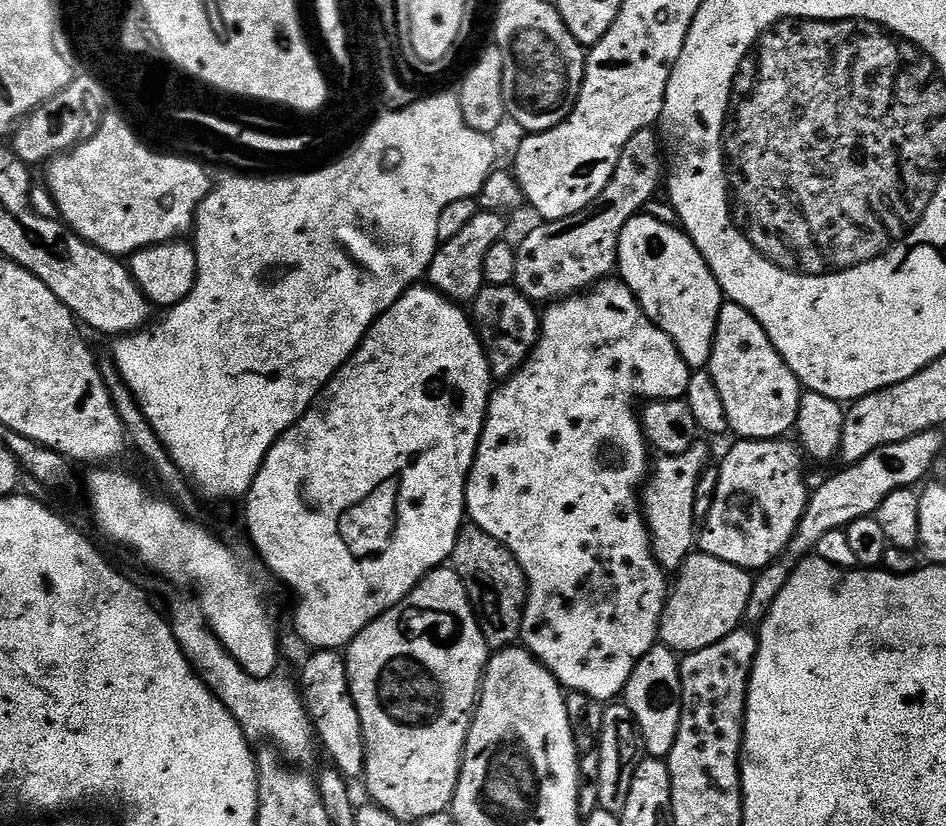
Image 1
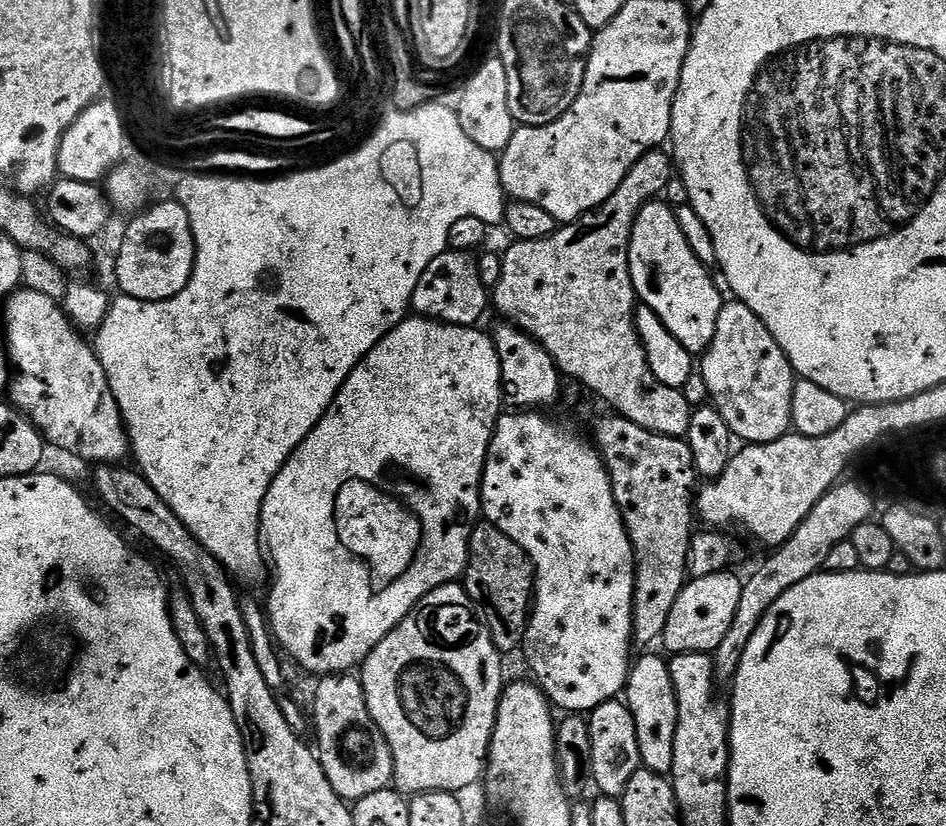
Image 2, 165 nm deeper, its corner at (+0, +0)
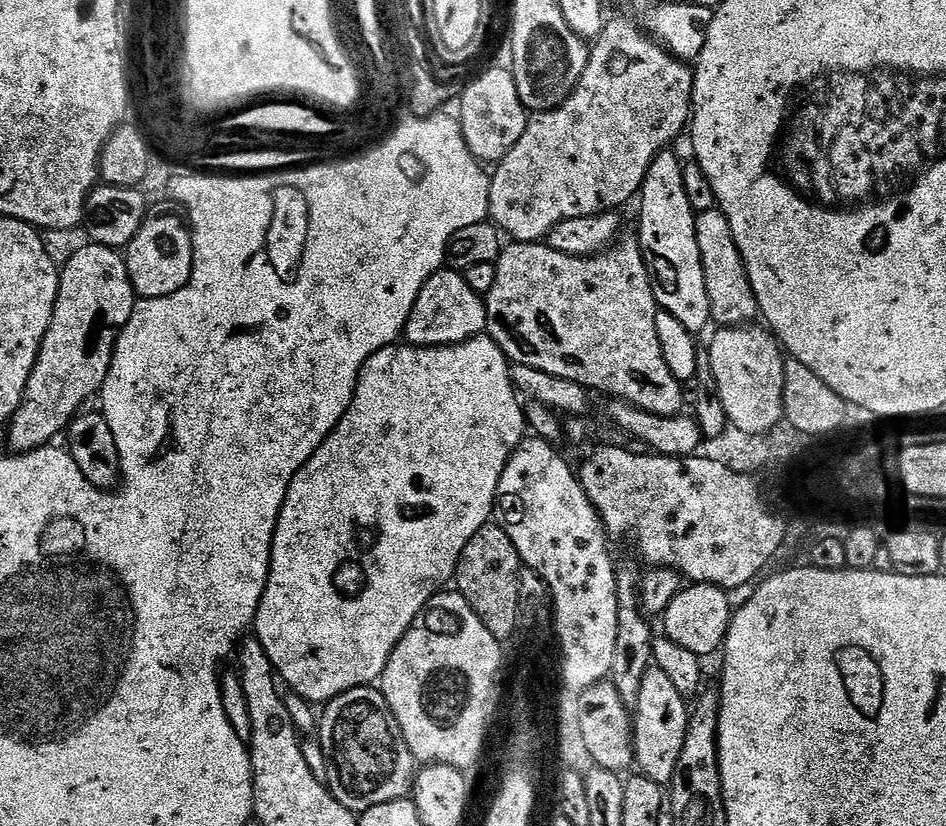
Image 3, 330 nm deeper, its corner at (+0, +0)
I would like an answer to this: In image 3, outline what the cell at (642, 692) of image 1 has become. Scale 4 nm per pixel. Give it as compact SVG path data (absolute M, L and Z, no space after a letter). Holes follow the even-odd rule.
M650 667L642 678L642 690L638 690L638 702L634 706L634 764L639 775L665 786L671 785L674 766L678 766L678 754L682 754L682 742L686 738L689 705L684 705L681 689L658 667Z

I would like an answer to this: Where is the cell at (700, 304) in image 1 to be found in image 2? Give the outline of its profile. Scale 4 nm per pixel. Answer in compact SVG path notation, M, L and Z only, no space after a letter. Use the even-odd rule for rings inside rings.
M660 203L645 205L632 227L628 247L632 285L639 303L658 314L666 330L670 330L670 334L678 338L687 352L703 354L714 339L718 314L726 300L725 297L720 297L719 286L712 281L711 274L696 257L696 252L692 249L687 234L680 229L680 220L672 213L671 206Z

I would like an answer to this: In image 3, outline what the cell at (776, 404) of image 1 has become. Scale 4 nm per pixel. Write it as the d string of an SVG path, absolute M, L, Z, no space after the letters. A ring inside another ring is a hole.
M741 326L739 328L721 327L720 332L710 341L710 366L713 367L714 381L717 382L718 398L725 408L727 423L750 435L770 432L778 422L784 420L784 361L782 345L767 327Z

